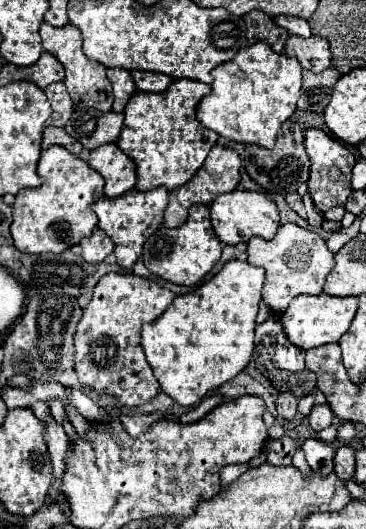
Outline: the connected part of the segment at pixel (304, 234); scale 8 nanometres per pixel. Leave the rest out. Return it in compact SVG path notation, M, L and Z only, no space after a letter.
M295 223L281 225L271 241L251 237L247 243L247 261L265 269L263 303L275 313L285 313L291 301L301 293L319 295L323 291L325 277L335 267L335 255L327 249L325 239L319 233Z

